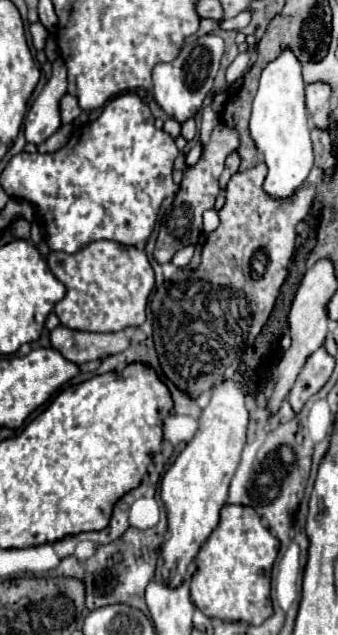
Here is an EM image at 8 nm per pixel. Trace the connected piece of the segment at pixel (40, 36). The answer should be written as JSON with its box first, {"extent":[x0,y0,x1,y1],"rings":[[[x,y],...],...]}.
{"extent":[29,23,49,51],"rings":[[[33,23],[29,31],[31,31],[31,37],[33,37],[35,49],[37,49],[37,51],[39,51],[39,49],[45,49],[45,43],[47,43],[47,39],[49,39],[47,29],[45,29],[41,23]]]}

